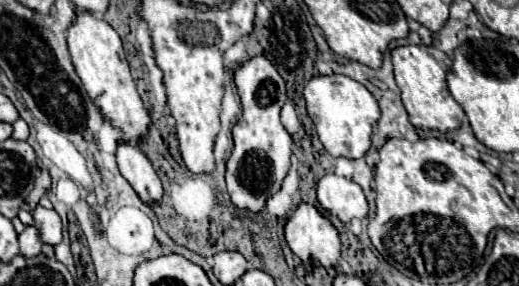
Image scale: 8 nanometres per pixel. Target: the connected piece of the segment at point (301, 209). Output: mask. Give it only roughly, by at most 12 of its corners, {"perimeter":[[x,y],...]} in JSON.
{"perimeter":[[299,203],[285,239],[303,263],[337,265],[339,233],[315,205]]}

